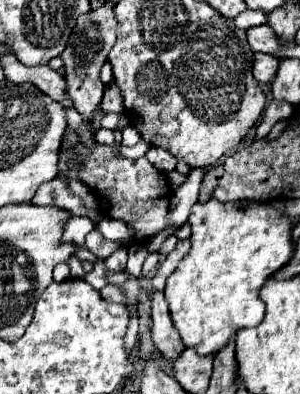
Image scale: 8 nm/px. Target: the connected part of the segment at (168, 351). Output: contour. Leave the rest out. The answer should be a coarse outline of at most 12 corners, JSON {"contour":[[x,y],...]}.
{"contour":[[162,291],[152,293],[152,341],[172,363],[182,351]]}

